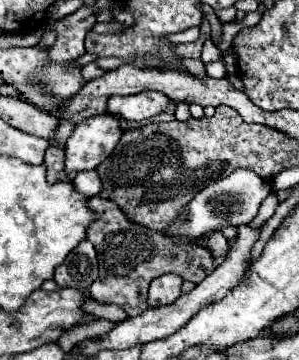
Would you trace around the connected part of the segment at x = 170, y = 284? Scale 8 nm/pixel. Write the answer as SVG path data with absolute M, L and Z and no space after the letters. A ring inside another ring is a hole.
M163 274L149 286L149 306L165 306L175 302L181 294L183 278L179 274Z

